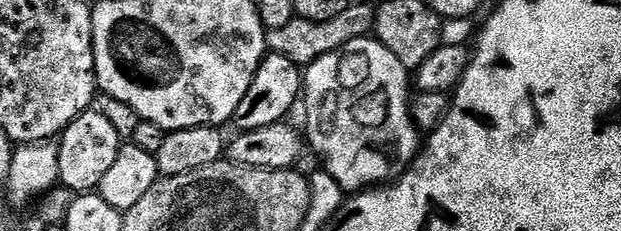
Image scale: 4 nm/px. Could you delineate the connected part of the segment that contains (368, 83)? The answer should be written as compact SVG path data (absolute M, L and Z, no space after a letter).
M376 37L356 39L335 53L319 57L303 71L303 107L305 127L303 135L321 158L325 171L345 193L360 193L397 179L417 158L419 132L411 114L410 72Z

